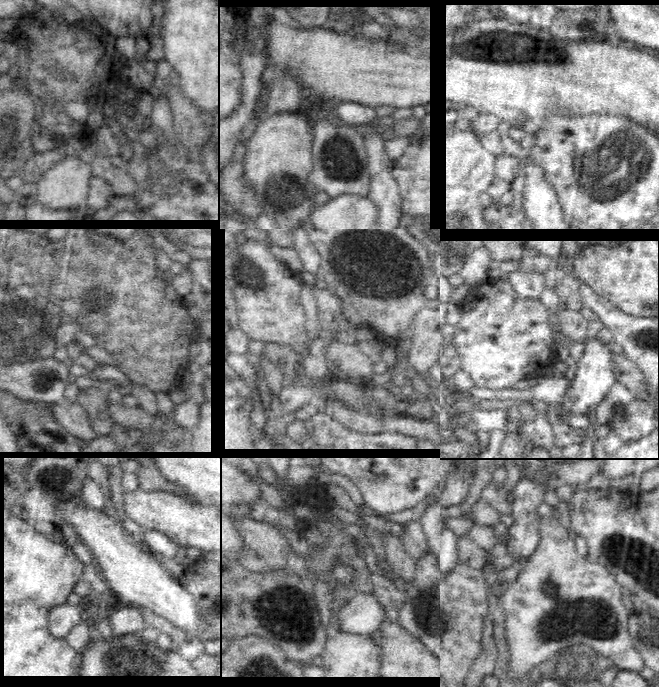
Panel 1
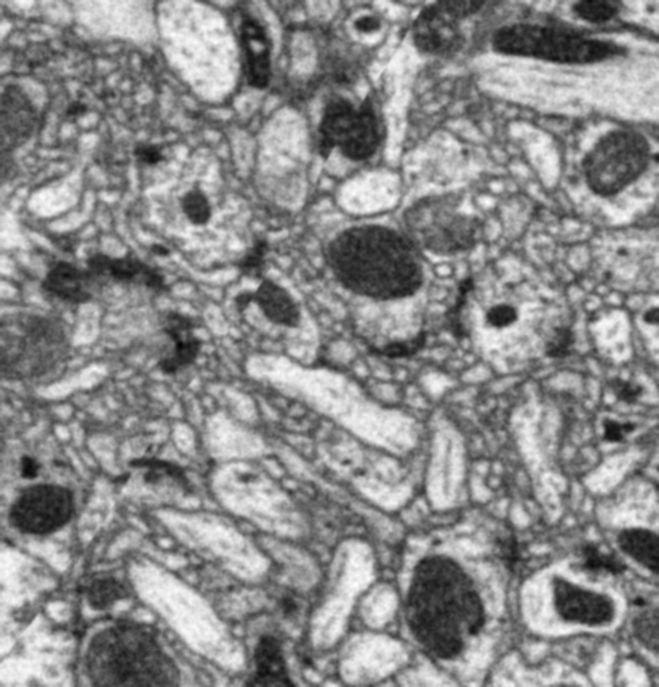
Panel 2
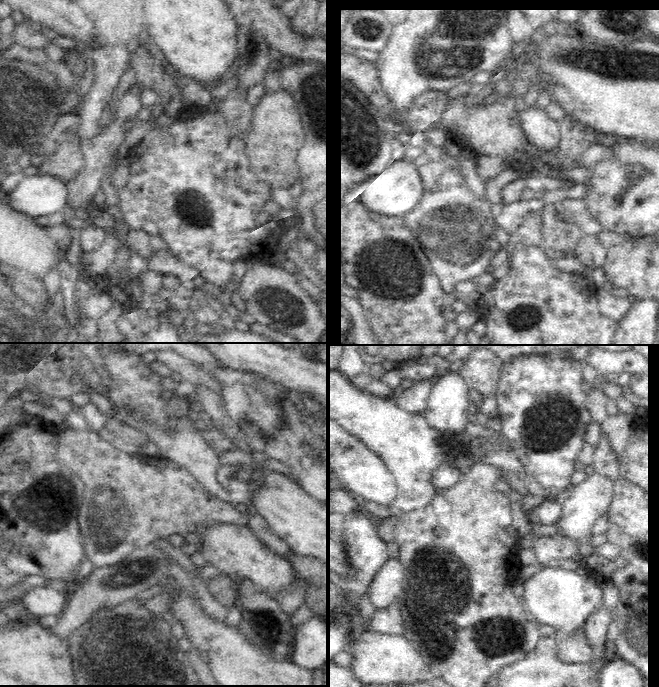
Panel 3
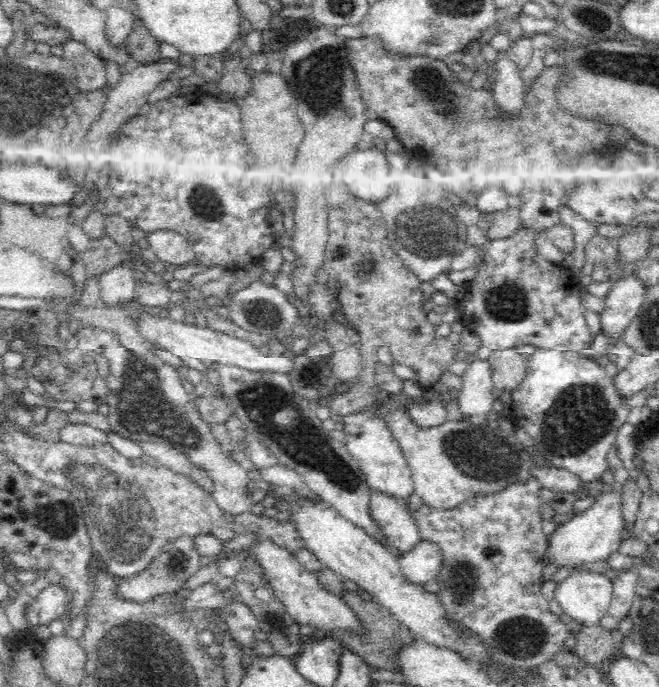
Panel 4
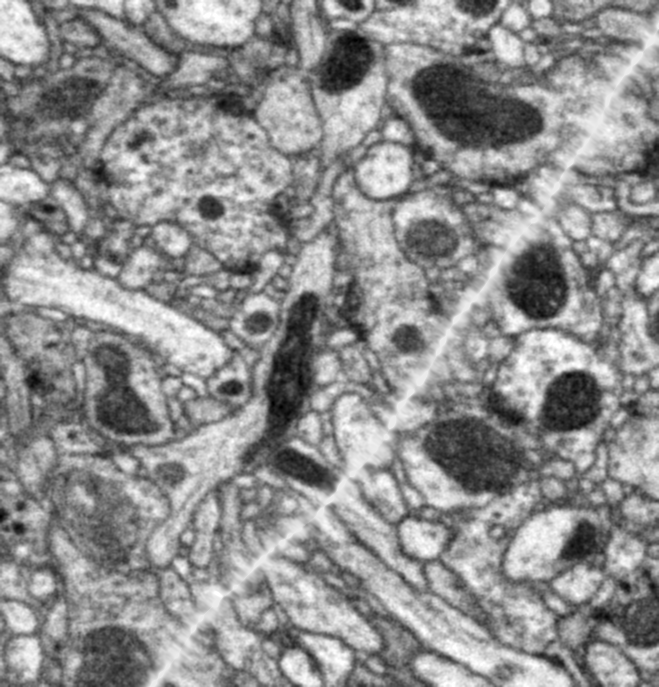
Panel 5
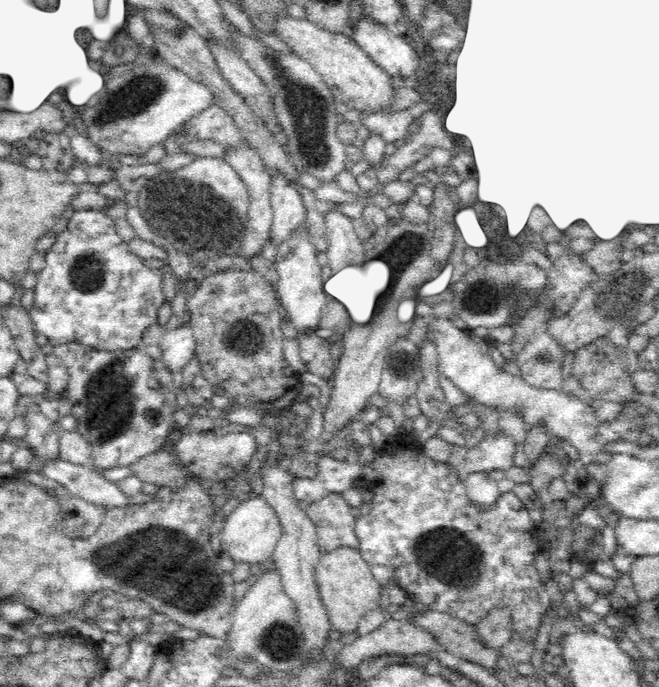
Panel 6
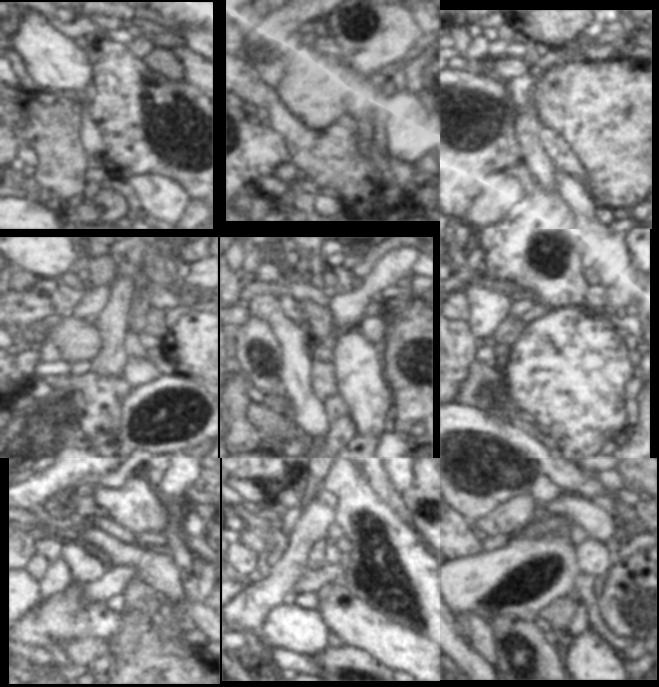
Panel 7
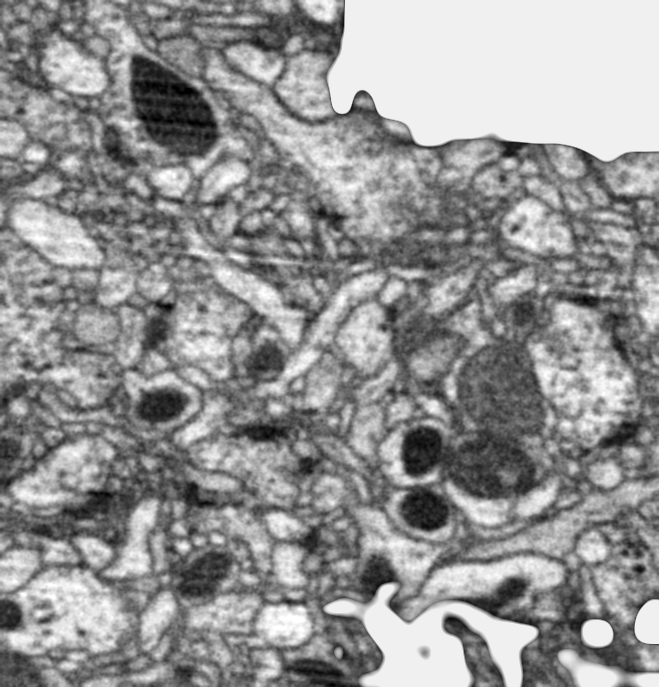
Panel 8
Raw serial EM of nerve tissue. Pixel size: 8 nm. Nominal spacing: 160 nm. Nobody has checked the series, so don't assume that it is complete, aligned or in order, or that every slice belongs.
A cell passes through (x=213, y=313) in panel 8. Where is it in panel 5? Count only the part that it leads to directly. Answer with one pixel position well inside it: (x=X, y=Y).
(x=37, y=277)

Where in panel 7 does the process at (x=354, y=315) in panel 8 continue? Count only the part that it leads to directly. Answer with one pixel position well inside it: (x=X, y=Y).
(x=359, y=364)

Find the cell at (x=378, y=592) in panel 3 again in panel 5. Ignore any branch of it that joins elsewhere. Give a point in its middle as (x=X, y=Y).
(x=425, y=540)

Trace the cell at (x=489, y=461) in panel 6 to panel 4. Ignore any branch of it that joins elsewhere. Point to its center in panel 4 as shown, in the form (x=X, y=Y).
(x=117, y=286)

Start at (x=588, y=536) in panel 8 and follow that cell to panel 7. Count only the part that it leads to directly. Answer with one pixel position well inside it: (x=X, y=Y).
(x=594, y=557)

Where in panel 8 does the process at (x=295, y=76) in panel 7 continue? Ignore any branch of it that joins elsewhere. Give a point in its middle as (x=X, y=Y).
(x=313, y=87)

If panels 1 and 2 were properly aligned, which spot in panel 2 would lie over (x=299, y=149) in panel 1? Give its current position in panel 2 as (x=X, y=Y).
(x=303, y=151)

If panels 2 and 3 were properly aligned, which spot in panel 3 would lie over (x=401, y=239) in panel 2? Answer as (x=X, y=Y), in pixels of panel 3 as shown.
(x=416, y=250)

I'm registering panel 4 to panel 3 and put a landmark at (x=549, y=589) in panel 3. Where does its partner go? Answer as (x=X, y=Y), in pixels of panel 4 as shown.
(x=570, y=595)

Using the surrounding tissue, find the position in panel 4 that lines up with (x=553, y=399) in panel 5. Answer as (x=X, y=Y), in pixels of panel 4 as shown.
(x=568, y=405)

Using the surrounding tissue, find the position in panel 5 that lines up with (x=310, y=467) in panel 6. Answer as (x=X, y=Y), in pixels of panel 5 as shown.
(x=336, y=224)

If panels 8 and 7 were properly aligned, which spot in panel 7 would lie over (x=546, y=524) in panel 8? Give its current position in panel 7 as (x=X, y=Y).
(x=548, y=520)

